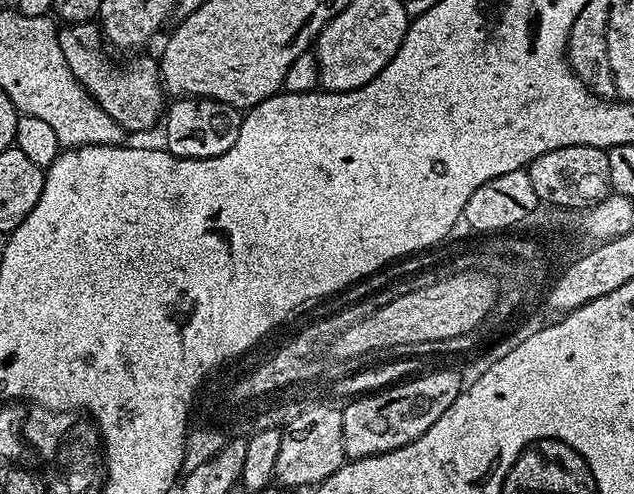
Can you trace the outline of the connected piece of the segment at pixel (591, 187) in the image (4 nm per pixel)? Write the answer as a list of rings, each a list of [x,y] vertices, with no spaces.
[[[577,145],[548,151],[530,162],[528,172],[539,202],[559,210],[579,210],[600,203],[612,193],[608,179],[608,155],[605,149]]]

